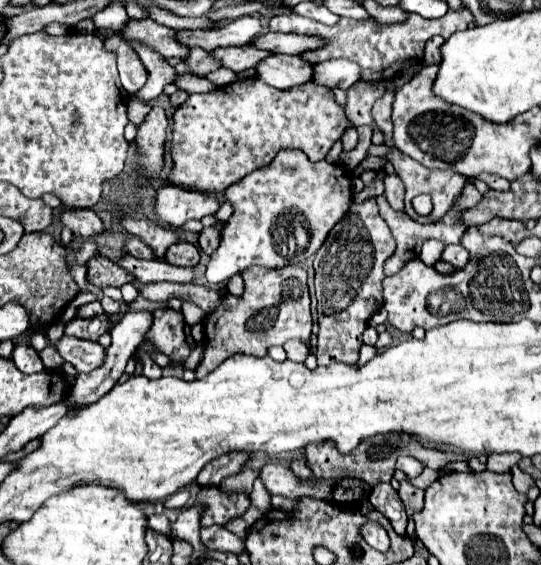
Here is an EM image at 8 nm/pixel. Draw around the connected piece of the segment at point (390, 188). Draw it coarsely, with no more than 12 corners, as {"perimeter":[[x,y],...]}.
{"perimeter":[[397,174],[385,176],[385,198],[397,212],[405,210],[405,188]]}

